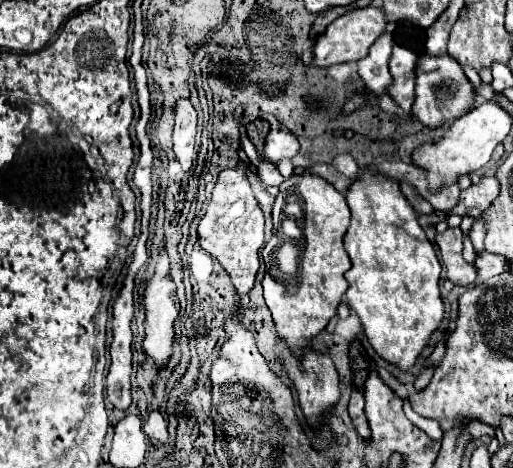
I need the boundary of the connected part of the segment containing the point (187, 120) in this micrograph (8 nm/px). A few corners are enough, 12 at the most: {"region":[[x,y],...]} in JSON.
{"region":[[175,106],[173,152],[185,172],[197,164],[197,112]]}

